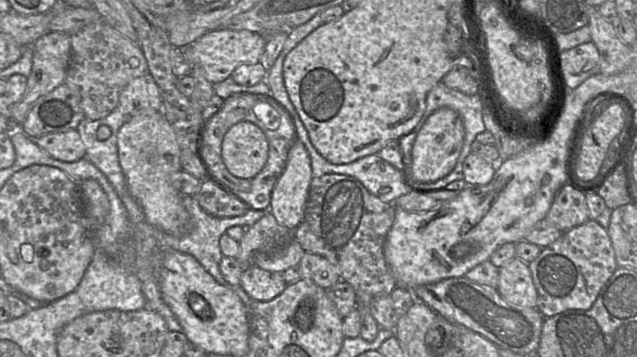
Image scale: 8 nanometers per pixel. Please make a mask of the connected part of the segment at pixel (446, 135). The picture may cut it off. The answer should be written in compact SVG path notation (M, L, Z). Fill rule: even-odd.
M441 107L430 114L416 132L410 180L414 183L432 183L451 173L456 166L465 135L464 124L458 112Z

